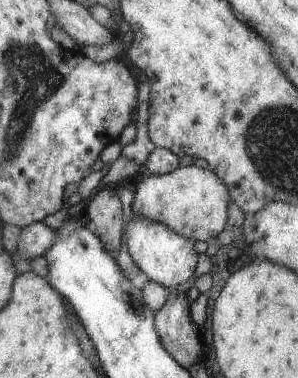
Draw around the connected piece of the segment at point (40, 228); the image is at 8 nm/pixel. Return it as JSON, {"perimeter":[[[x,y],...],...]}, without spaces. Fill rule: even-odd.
{"perimeter":[[[37,221],[22,229],[21,238],[16,252],[16,258],[24,258],[30,262],[43,257],[56,243],[57,230],[50,228],[43,221]]]}

